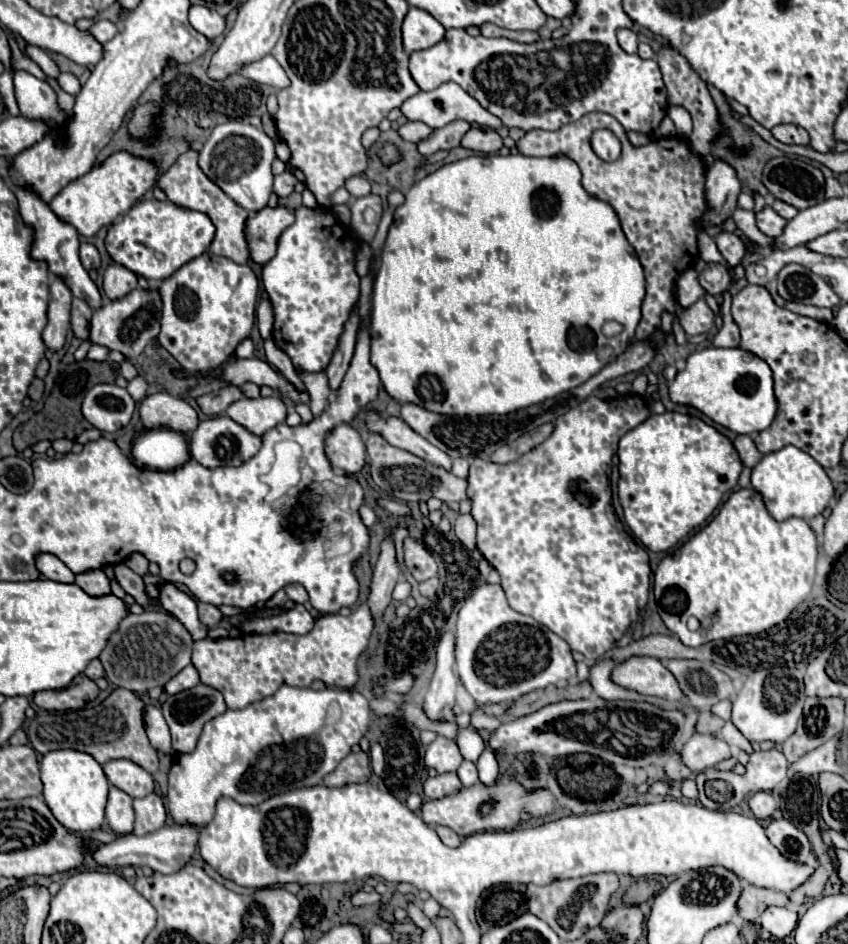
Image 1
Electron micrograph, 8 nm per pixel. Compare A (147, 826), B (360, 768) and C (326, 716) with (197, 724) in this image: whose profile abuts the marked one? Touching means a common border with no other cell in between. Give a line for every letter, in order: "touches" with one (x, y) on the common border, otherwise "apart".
A: apart
B: apart
C: touches (199, 735)

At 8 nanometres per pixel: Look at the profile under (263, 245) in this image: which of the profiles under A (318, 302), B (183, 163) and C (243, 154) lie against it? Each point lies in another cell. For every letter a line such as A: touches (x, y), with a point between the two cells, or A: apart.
A: touches (279, 238)
B: touches (245, 237)
C: touches (259, 209)

